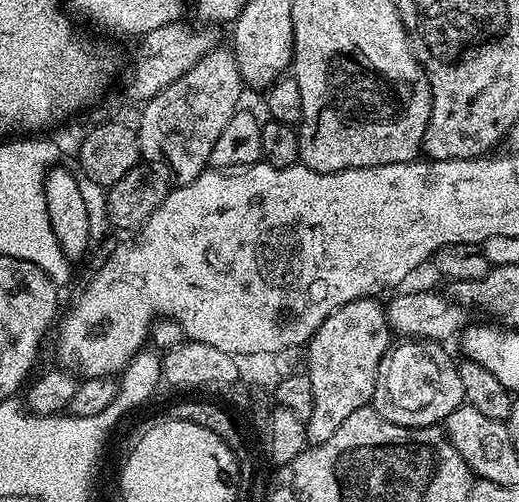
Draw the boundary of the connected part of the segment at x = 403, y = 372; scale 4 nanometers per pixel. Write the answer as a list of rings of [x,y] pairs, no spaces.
[[[412,338],[397,343],[379,362],[372,408],[387,422],[395,422],[395,426],[432,428],[440,425],[458,406],[465,403],[458,365],[455,360],[453,364],[440,343]]]

